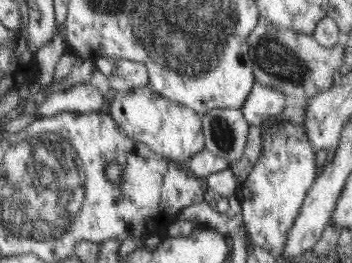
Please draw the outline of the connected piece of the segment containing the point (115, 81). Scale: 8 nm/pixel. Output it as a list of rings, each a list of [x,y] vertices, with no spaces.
[[[98,58],[96,66],[106,74],[111,88],[116,92],[149,85],[149,70],[142,62],[122,58]]]

